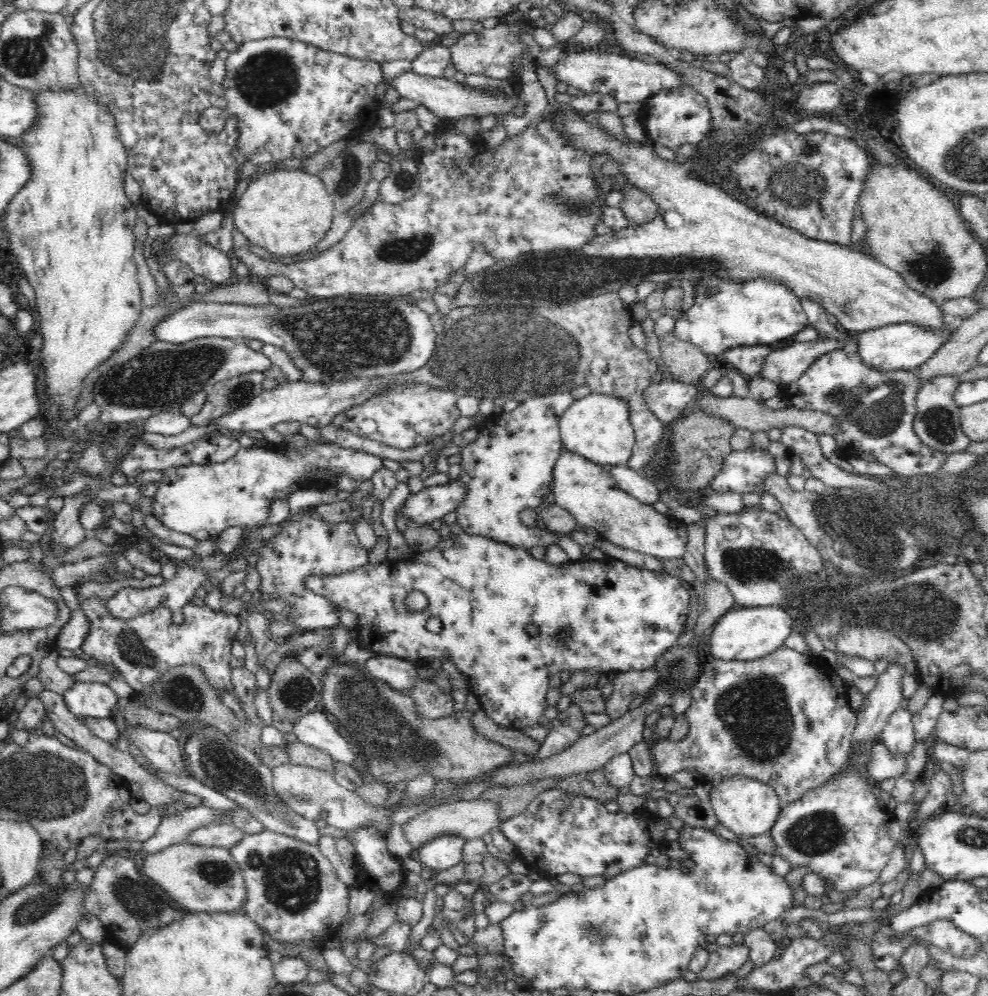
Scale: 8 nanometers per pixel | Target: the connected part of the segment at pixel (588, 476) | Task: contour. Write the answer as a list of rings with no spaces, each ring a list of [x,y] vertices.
[[[564,447],[554,466],[552,488],[555,504],[567,510],[579,528],[592,528],[600,538],[616,546],[661,559],[681,558],[686,550],[688,526],[684,522],[668,514],[664,515],[652,505],[644,504],[626,494],[618,488],[617,482],[606,472],[606,468]]]

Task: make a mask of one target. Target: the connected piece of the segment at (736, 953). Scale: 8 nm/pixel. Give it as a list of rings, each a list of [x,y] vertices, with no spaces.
[[[733,943],[728,947],[718,947],[710,954],[706,966],[699,972],[698,978],[714,980],[738,970],[750,958],[750,949],[746,945]]]

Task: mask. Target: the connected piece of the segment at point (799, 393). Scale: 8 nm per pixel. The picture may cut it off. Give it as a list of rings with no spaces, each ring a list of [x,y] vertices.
[[[852,348],[848,351],[838,349],[822,354],[798,380],[782,386],[779,395],[786,404],[790,403],[796,409],[824,412],[839,419],[839,426],[834,434],[838,457],[846,459],[846,456],[854,456],[867,462],[880,462],[892,468],[898,476],[906,477],[907,482],[911,483],[913,476],[936,473],[945,464],[949,455],[924,445],[914,431],[914,422],[918,414],[916,396],[920,386],[922,381],[917,377],[917,368],[894,372],[874,370],[868,368],[859,353]]]

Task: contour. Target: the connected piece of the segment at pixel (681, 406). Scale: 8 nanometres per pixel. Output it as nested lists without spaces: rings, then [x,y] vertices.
[[[662,379],[646,387],[644,399],[648,409],[665,425],[670,425],[683,414],[683,410],[695,399],[700,385],[690,385],[672,379]]]

